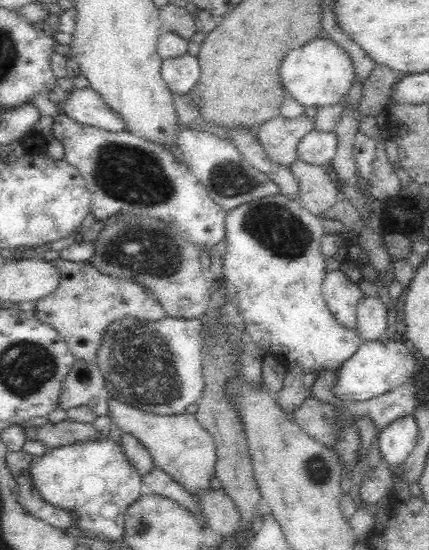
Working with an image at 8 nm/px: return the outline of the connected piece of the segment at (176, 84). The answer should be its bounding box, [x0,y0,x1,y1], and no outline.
[160,52,200,95]

